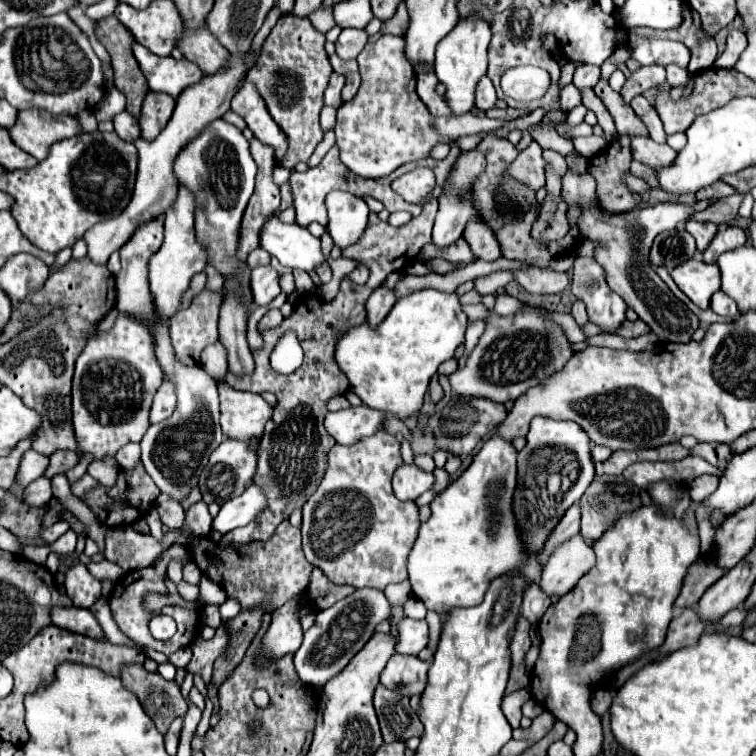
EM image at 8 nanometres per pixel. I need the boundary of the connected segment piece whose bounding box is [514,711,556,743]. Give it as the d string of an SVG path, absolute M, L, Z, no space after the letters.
M544 711L544 713L540 713L540 715L532 721L532 727L530 727L530 729L518 727L518 729L514 731L514 739L528 739L528 741L536 743L536 741L540 741L540 739L552 729L554 723L556 723L556 717L554 717L550 711Z

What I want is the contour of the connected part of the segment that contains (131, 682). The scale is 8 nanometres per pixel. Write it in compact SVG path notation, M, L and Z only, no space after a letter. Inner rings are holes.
M124 665L122 685L138 697L160 733L166 733L170 723L188 709L176 681L166 681L162 675L148 673L142 665Z

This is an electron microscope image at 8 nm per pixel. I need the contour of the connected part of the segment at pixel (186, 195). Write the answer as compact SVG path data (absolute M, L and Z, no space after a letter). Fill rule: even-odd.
M180 187L176 203L164 213L164 243L150 259L150 291L160 317L170 319L178 313L180 299L188 289L190 279L204 271L204 267L206 255L194 235L194 195L186 187Z

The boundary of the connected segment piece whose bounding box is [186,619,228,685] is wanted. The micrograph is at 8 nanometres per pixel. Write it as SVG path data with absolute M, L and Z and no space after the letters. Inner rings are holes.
M222 619L222 625L216 629L216 635L210 641L196 639L192 645L192 659L186 665L186 671L192 675L200 675L206 685L210 685L212 675L212 663L216 657L220 657L228 647L228 625Z

